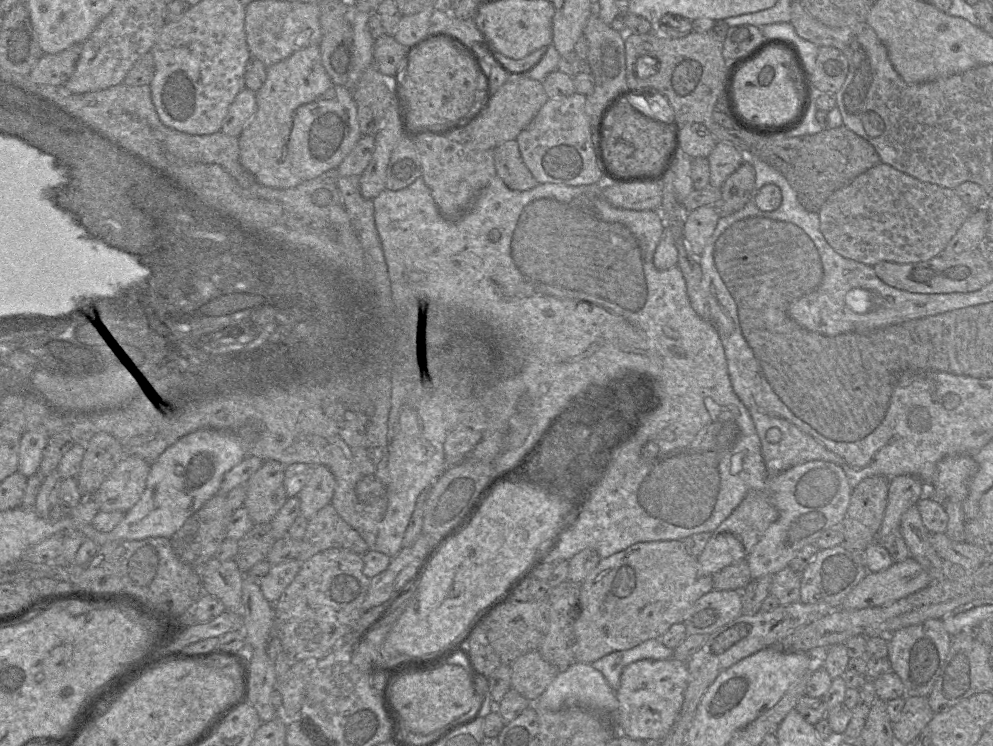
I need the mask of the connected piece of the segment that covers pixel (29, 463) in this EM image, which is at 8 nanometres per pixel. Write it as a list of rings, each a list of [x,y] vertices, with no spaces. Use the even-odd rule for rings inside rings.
[[[36,429],[22,434],[19,449],[18,472],[29,478],[39,473],[44,450],[50,436],[45,429]]]

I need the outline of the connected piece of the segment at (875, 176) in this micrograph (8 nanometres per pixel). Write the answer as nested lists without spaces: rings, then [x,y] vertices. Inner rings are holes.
[[[880,163],[859,175],[847,186],[833,192],[818,211],[820,231],[842,257],[874,267],[882,261],[918,263],[940,255],[964,221],[974,212],[954,189],[922,182]]]

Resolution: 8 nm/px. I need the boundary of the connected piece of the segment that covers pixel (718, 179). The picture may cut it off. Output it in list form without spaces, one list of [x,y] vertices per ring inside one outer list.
[[[717,141],[707,159],[709,185],[721,187],[727,177],[746,161],[746,155],[731,143]]]

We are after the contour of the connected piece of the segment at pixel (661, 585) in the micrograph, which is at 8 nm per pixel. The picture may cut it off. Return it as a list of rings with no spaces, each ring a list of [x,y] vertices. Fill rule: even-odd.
[[[681,540],[640,542],[601,558],[580,584],[579,605],[575,608],[573,623],[575,661],[591,664],[610,653],[662,637],[673,624],[683,622],[694,603],[713,589],[713,576],[700,574],[697,558],[687,552]]]

